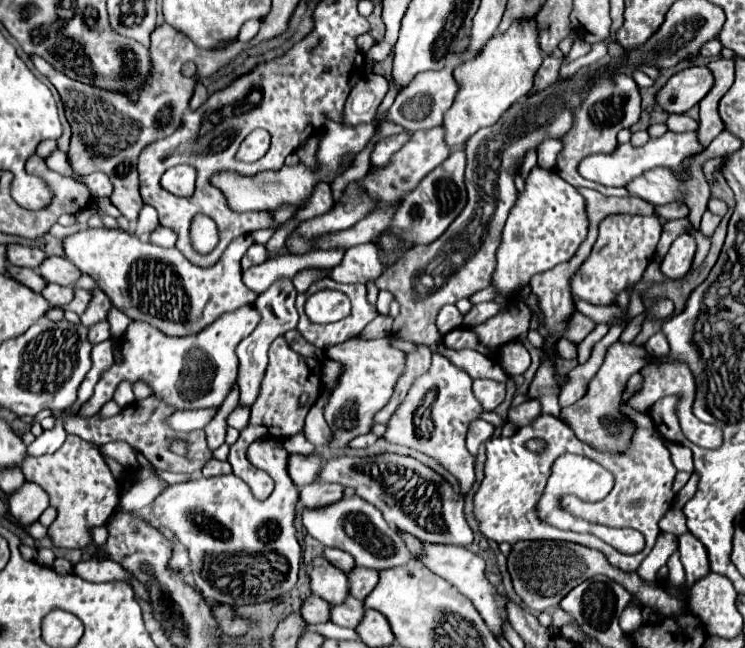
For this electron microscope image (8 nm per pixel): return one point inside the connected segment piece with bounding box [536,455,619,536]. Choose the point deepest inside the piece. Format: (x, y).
(572, 474)

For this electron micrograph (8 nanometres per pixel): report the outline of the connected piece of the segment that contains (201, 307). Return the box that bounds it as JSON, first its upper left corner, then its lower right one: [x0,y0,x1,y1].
[63,229,257,337]

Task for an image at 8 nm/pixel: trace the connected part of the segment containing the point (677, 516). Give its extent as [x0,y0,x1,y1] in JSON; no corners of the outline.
[661,509,687,537]

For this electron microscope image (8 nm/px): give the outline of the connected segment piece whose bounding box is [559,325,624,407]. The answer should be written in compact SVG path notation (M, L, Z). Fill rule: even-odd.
M613 325L609 327L607 335L595 343L593 351L591 351L591 357L585 365L577 365L573 371L571 371L571 377L569 377L569 383L563 385L563 389L559 391L559 401L561 401L561 407L569 407L573 405L575 401L579 401L583 395L585 395L585 389L589 385L589 379L597 373L597 369L601 367L603 363L603 357L605 357L605 351L609 345L613 345L621 331L623 331L624 325Z

